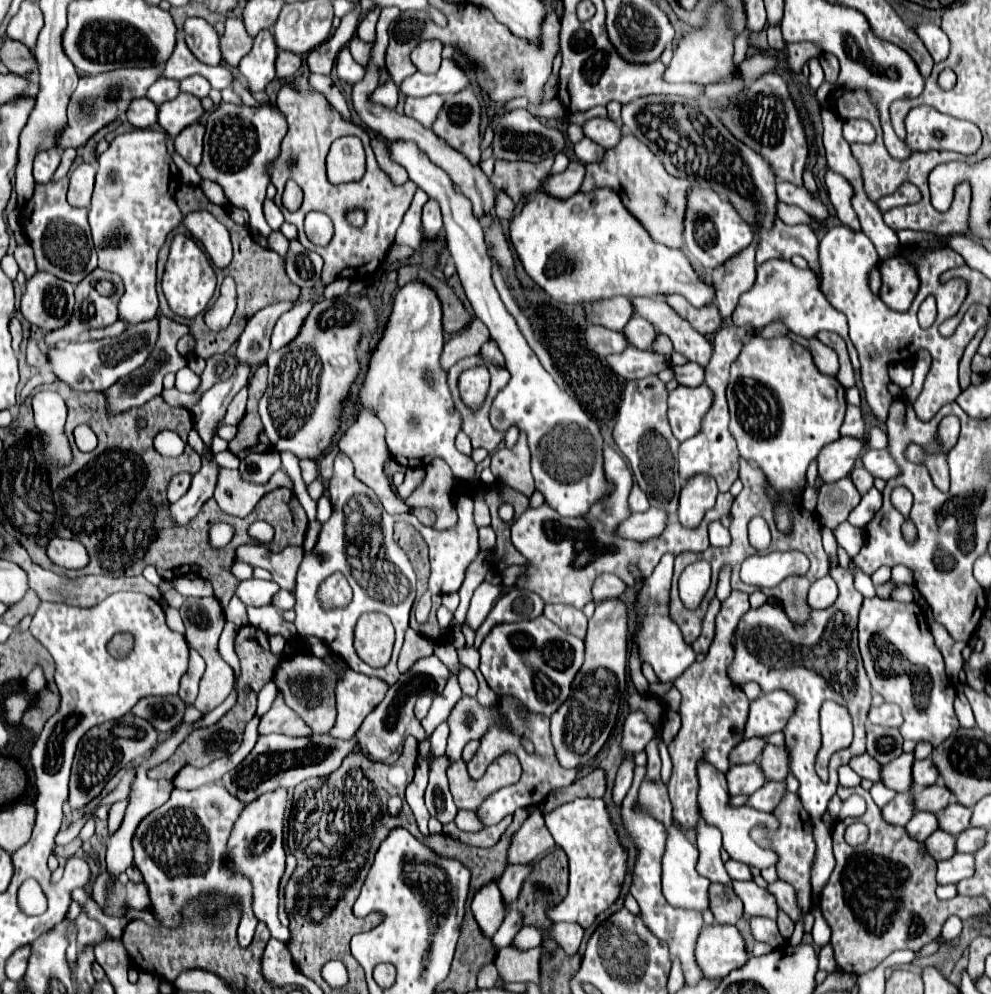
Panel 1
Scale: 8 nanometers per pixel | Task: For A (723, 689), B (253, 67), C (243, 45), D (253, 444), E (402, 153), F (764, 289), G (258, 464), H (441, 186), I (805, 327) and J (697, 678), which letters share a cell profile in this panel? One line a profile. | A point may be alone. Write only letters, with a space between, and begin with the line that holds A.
A J
B
C
D
E H
F I
G

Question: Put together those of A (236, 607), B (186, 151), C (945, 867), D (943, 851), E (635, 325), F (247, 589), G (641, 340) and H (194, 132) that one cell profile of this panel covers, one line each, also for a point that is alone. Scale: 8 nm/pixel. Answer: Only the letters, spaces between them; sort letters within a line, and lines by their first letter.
A
B H
C
D
E G
F

